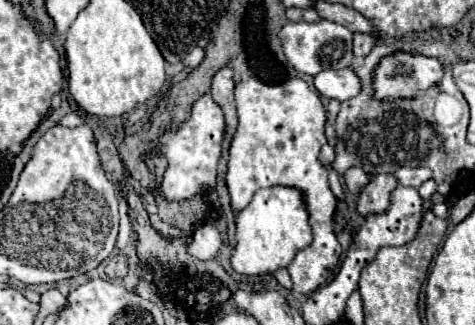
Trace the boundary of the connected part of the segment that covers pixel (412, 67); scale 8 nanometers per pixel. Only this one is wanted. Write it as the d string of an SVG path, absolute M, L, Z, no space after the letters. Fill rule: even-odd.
M394 51L394 53L382 57L372 73L374 99L378 99L378 101L394 99L394 91L396 91L396 99L412 99L420 91L428 91L430 87L434 87L442 77L444 77L444 65L440 63L440 59L426 57L420 53L412 55L406 51Z

